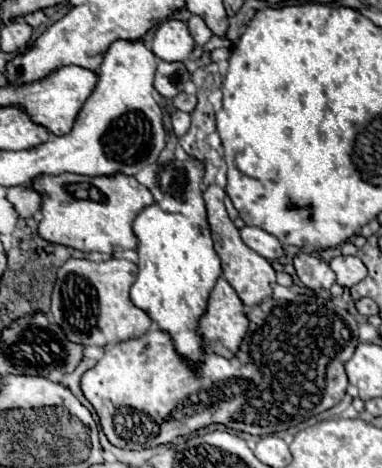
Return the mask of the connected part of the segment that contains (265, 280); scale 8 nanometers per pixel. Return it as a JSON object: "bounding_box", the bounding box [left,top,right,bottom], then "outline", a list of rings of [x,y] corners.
{"bounding_box":[203,183,275,305],"outline":[[[213,183],[203,191],[203,199],[205,199],[205,207],[207,207],[207,221],[209,221],[209,229],[211,229],[213,247],[221,259],[221,267],[223,267],[223,273],[225,273],[225,279],[229,281],[229,285],[237,291],[237,295],[241,297],[241,301],[245,305],[257,305],[263,299],[271,297],[271,291],[275,287],[275,271],[267,259],[257,255],[253,249],[249,249],[241,241],[239,229],[233,225],[233,221],[229,219],[229,215],[225,211],[225,205],[223,205],[225,191]]]}

